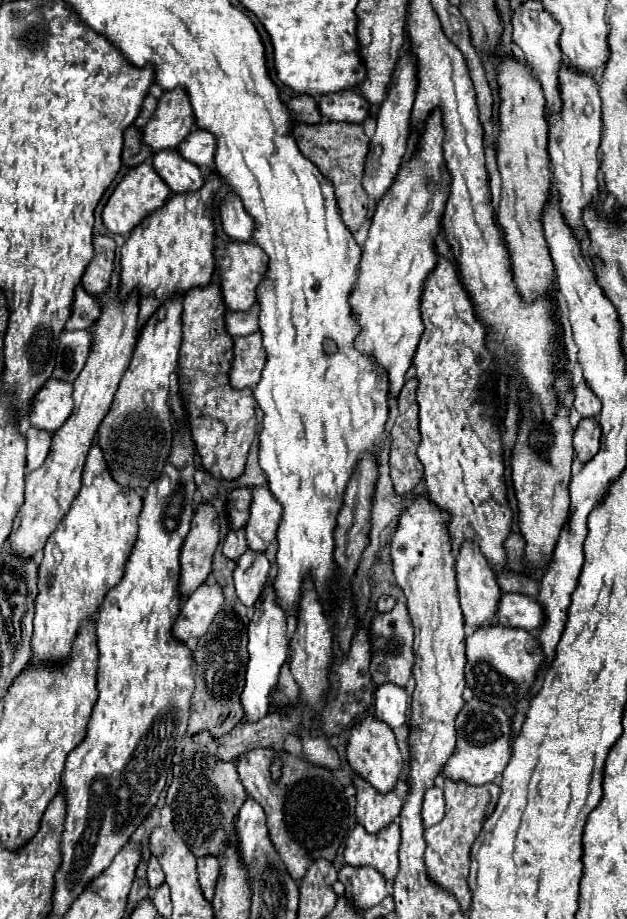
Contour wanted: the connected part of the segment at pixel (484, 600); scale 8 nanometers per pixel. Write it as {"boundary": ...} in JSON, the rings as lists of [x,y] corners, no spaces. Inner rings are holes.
{"boundary":[[[465,540],[459,548],[457,554],[457,586],[459,586],[459,600],[461,600],[461,610],[465,616],[465,624],[471,628],[481,628],[493,622],[495,610],[497,610],[497,600],[501,596],[501,590],[495,580],[495,572],[487,564],[485,556],[479,550],[479,544],[475,540]]]}

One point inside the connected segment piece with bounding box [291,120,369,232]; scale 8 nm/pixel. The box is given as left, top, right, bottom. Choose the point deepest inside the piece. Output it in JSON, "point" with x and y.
{"point":[338,150]}

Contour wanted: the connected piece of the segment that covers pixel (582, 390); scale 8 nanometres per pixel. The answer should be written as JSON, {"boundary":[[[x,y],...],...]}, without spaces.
{"boundary":[[[587,382],[577,384],[573,406],[581,414],[581,418],[597,418],[599,412],[601,412],[601,402],[597,400],[595,392],[587,386]]]}

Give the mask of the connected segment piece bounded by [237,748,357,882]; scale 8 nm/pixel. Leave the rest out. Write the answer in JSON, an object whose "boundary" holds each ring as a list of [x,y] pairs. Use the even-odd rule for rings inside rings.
{"boundary":[[[255,748],[245,754],[239,754],[237,772],[247,794],[263,806],[271,842],[275,844],[275,850],[283,858],[289,876],[299,882],[313,860],[317,858],[325,858],[329,862],[335,860],[337,848],[355,828],[357,818],[349,810],[339,780],[325,768],[313,766],[303,758],[293,758],[283,752],[283,776],[277,784],[273,784],[269,766],[275,756],[277,754],[271,748]]]}

